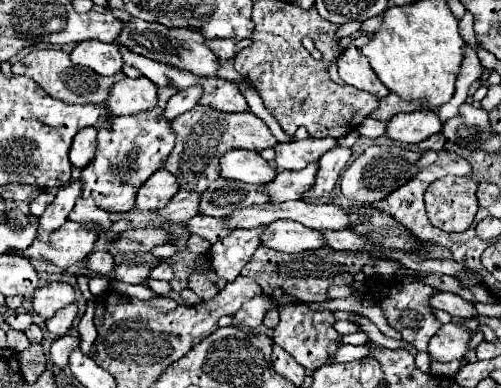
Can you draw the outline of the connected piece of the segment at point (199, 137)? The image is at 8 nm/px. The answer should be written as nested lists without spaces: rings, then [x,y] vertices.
[[[194,107],[188,113],[182,113],[172,121],[172,129],[176,133],[176,147],[172,151],[172,159],[168,157],[166,169],[178,179],[180,189],[184,191],[206,191],[218,175],[218,161],[230,149],[254,149],[262,151],[274,147],[278,141],[268,129],[268,125],[258,119],[254,113],[224,113],[212,107]]]

